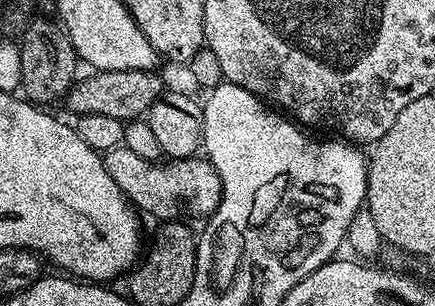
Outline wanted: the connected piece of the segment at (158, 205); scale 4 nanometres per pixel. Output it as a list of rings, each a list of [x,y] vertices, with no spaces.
[[[121,147],[103,154],[103,159],[106,171],[110,171],[110,179],[118,183],[133,206],[141,214],[149,213],[150,216],[157,217],[157,222],[192,219],[188,217],[207,219],[220,205],[224,185],[212,162],[203,156],[182,157],[161,163],[147,161],[142,159],[142,155],[134,155],[134,151]]]

